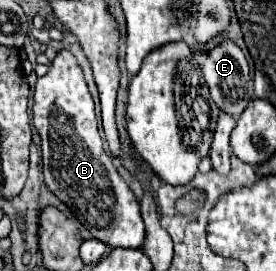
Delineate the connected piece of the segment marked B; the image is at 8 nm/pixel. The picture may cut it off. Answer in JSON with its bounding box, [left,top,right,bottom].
[32,50,144,248]

